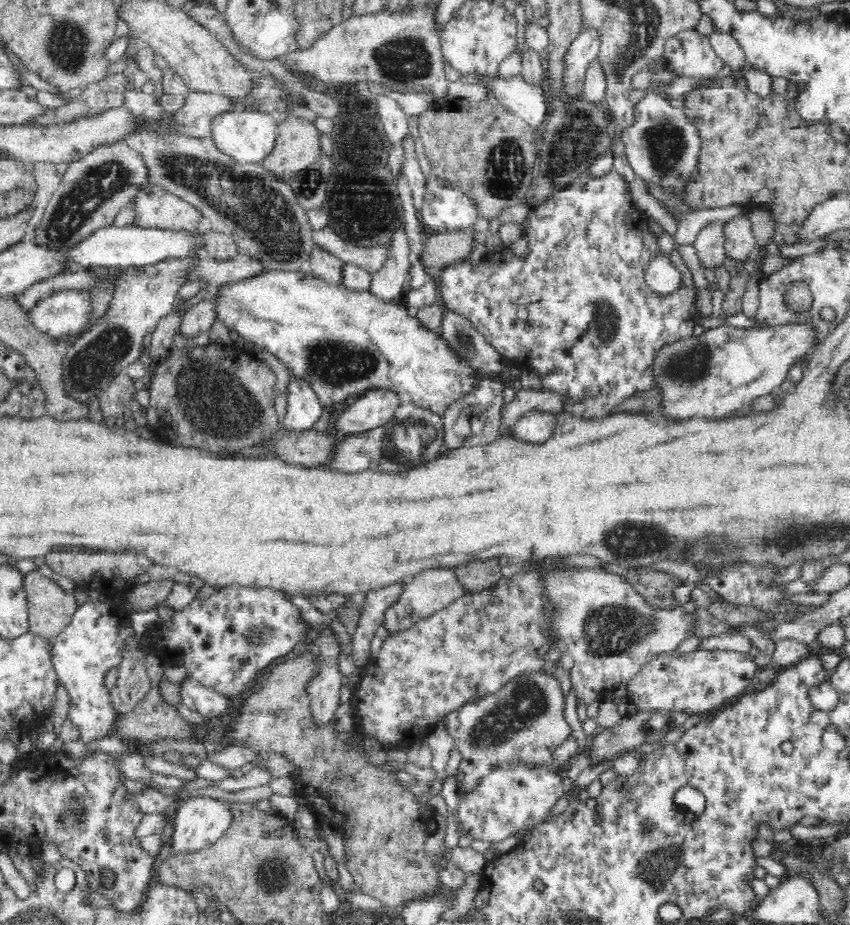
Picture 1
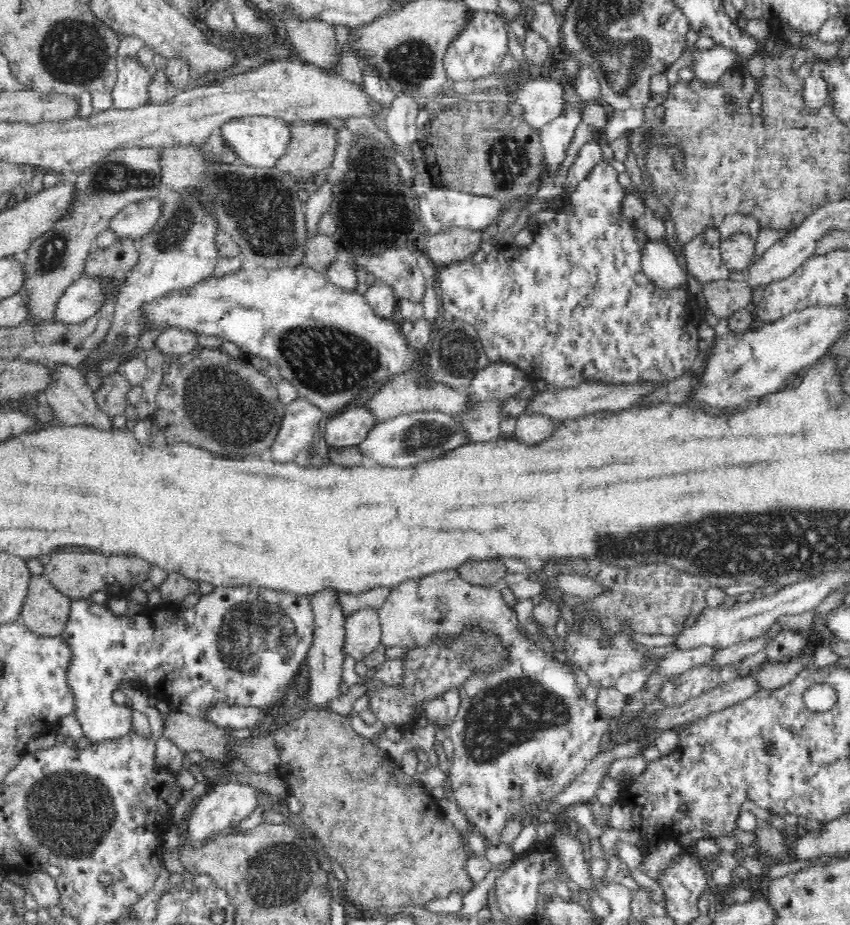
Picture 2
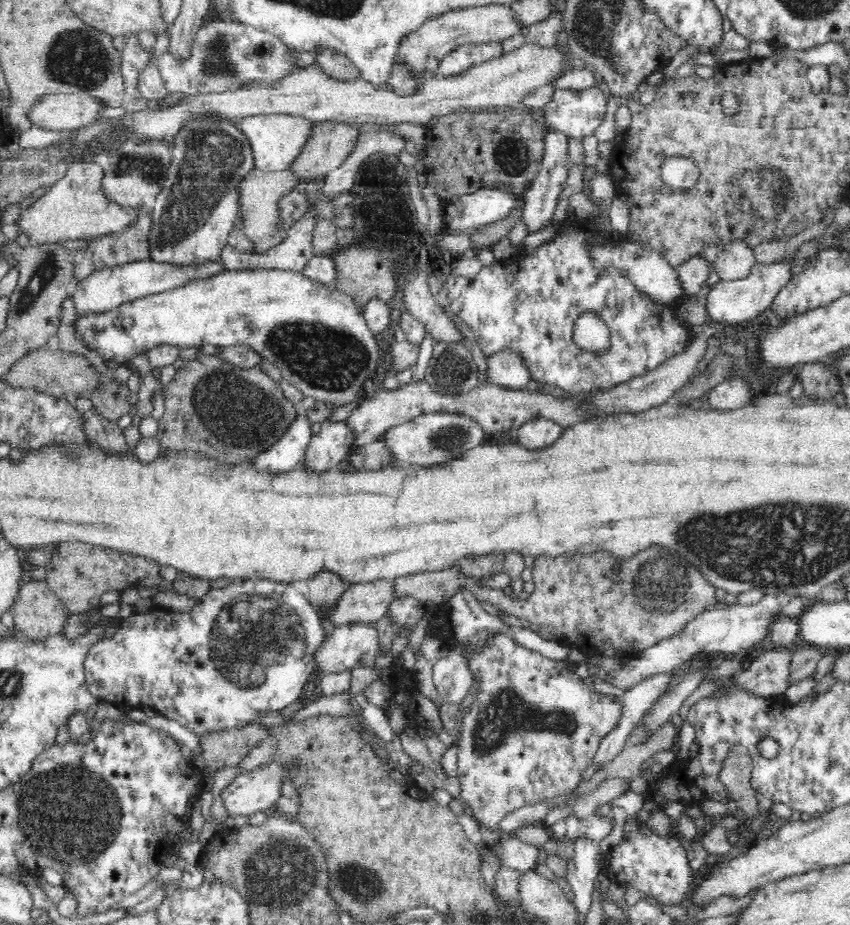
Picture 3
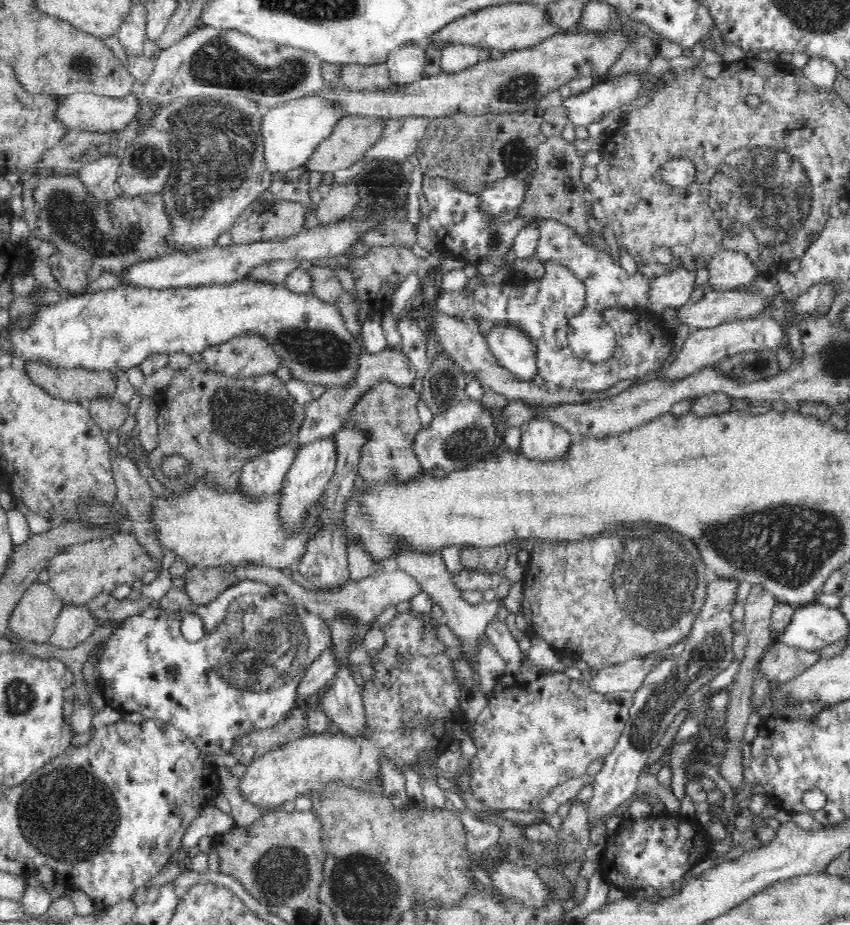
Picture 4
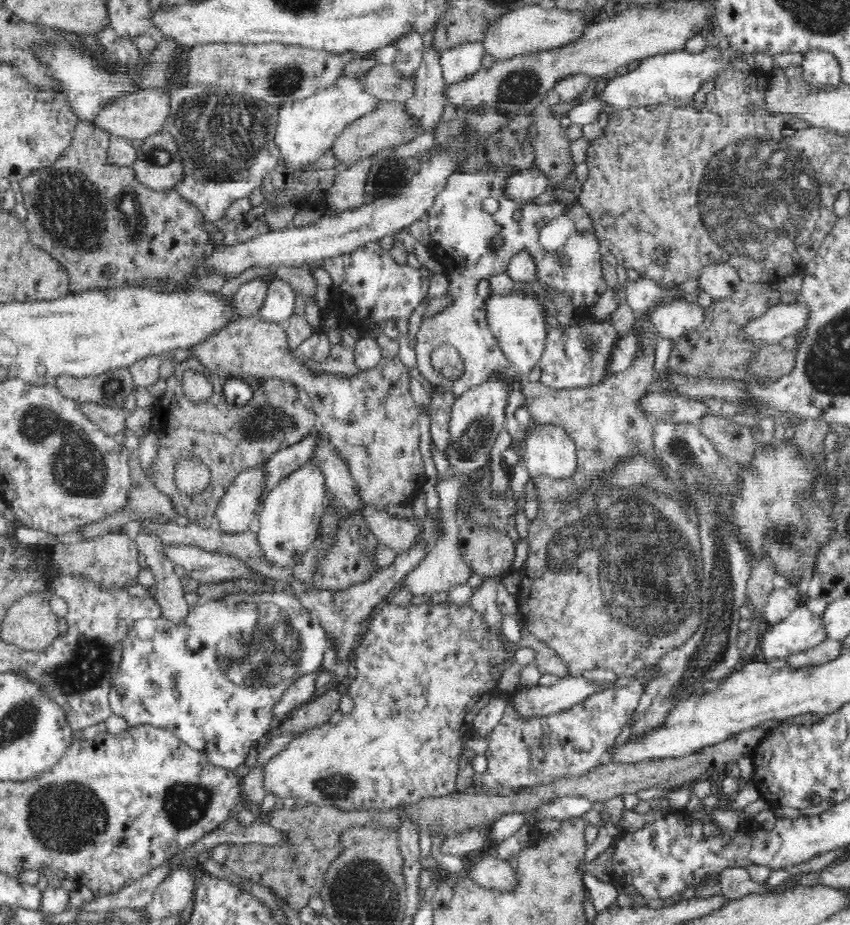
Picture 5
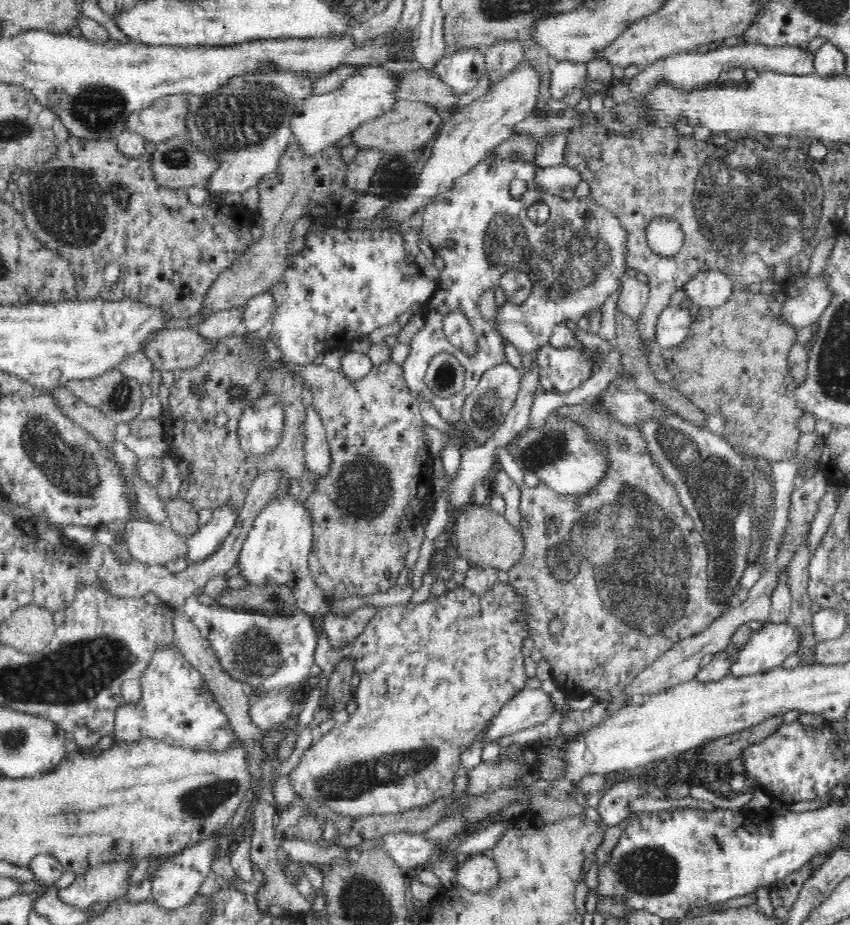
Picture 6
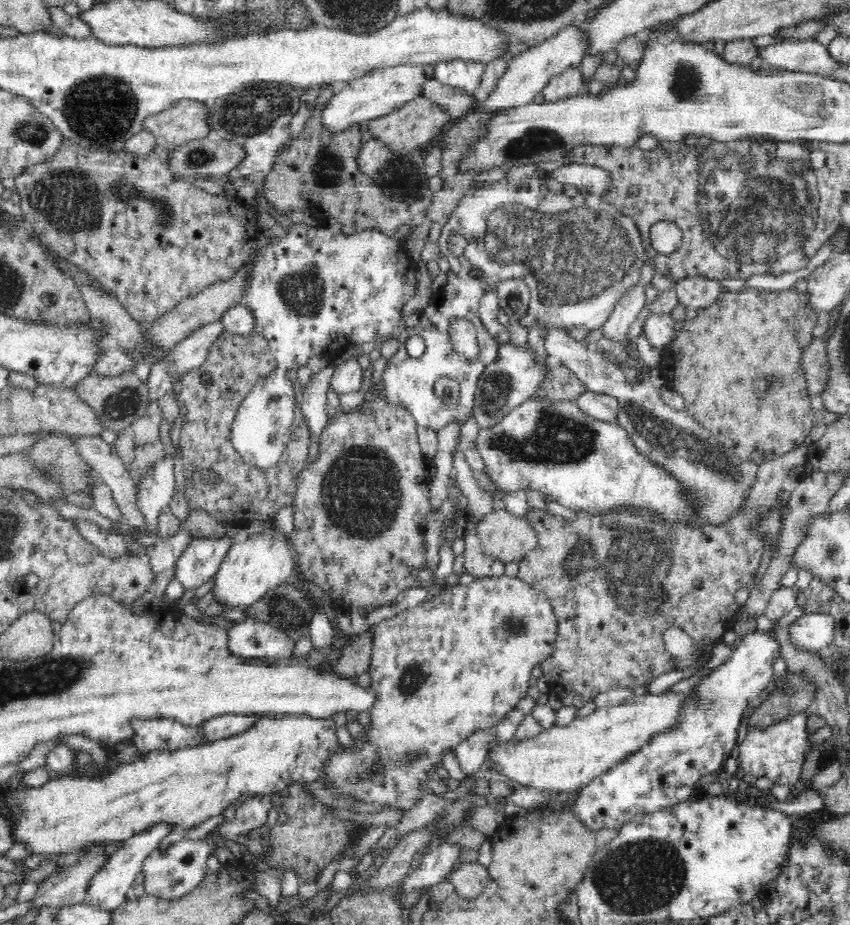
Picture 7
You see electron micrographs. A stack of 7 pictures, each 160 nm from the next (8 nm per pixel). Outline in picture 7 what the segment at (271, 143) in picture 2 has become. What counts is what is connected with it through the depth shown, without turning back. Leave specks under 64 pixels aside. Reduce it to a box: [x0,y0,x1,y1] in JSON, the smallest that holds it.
[320,65,432,135]

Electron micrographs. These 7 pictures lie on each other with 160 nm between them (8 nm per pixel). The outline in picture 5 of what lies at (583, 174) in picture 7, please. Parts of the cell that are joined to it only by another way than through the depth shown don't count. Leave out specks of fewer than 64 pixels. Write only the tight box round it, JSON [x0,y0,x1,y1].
[503,170,550,206]

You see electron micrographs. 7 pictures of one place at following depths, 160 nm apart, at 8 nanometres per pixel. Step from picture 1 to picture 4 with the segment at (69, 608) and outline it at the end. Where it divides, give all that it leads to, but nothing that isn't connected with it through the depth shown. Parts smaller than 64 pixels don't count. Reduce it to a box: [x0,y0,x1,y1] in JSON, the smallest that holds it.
[9,581,63,644]

